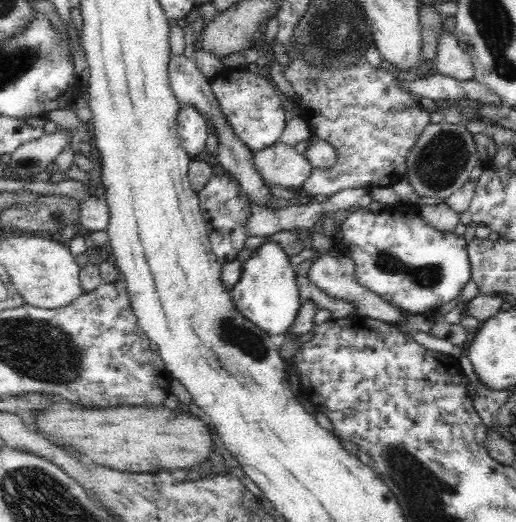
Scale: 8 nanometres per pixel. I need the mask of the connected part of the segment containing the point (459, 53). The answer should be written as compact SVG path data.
M448 31L439 39L435 68L442 76L455 78L460 82L471 82L475 78L475 70L468 53L457 45L458 38Z

